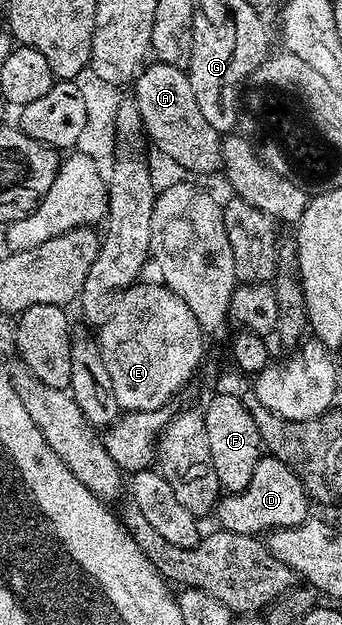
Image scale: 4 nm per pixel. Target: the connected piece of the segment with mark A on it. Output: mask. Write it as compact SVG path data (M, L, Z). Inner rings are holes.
M152 61L141 70L134 80L136 96L134 102L136 108L140 110L140 116L144 121L144 132L147 138L165 155L168 159L173 159L180 167L185 167L188 171L193 171L196 175L208 175L211 171L219 172L222 167L222 135L206 121L198 101L194 101L194 89L190 89L190 81L185 68L166 65L159 61Z

